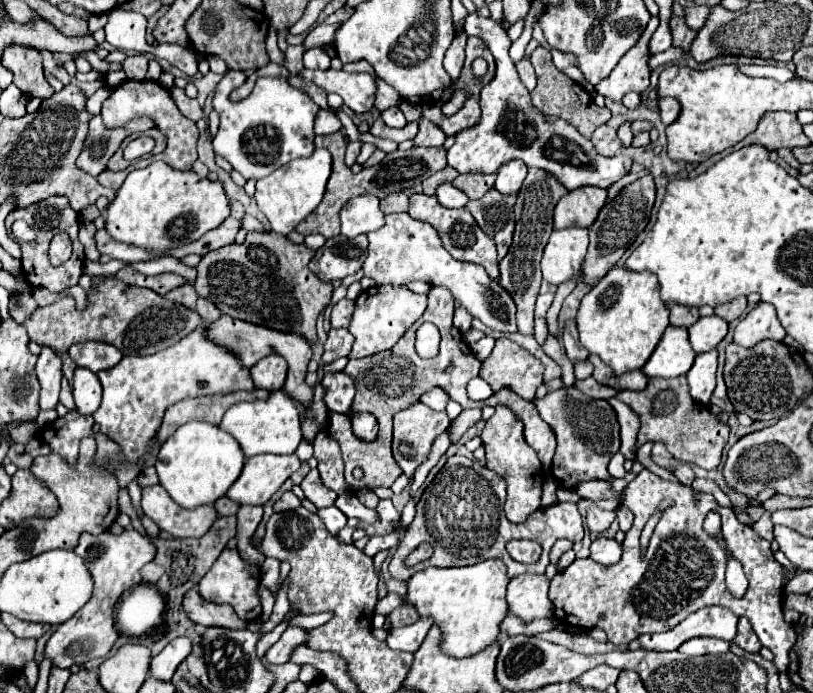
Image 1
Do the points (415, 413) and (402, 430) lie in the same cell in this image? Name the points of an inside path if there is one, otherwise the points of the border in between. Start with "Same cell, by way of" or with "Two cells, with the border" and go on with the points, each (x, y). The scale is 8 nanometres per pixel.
Same cell, by way of (413, 424)

